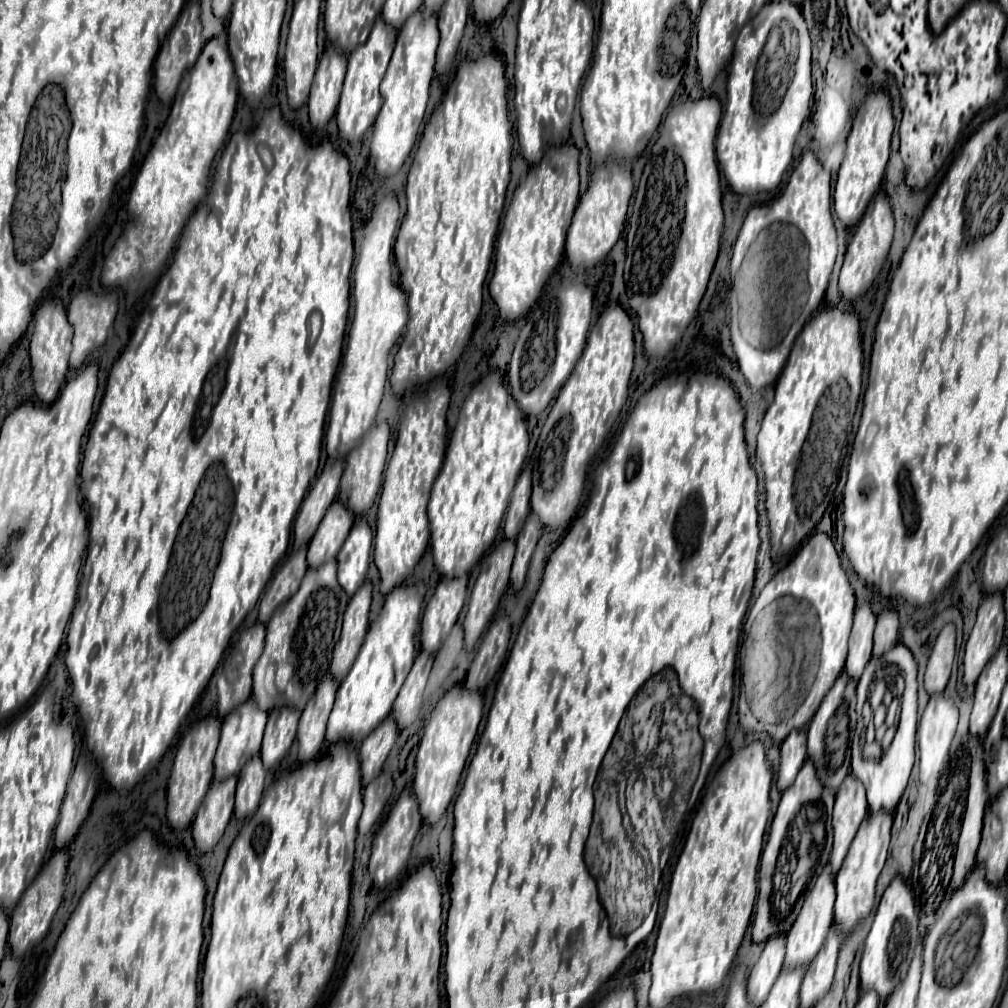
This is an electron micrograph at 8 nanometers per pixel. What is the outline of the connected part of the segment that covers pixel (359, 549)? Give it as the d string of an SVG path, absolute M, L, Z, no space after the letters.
M357 517L349 531L349 537L345 539L337 555L339 563L337 579L349 597L365 581L369 567L369 553L371 553L371 527L363 517Z

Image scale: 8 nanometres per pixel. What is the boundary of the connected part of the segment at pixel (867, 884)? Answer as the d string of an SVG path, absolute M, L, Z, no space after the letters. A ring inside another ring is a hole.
M877 813L867 815L867 819L859 825L857 835L847 851L847 857L837 873L835 885L837 885L837 899L835 899L835 925L841 927L843 935L847 935L859 921L863 921L871 907L875 897L875 883L877 877L885 865L887 859L887 847L889 847L889 831L891 831L893 815L889 813Z

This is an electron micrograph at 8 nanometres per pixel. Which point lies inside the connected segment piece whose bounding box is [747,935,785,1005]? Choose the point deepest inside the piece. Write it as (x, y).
(763, 974)

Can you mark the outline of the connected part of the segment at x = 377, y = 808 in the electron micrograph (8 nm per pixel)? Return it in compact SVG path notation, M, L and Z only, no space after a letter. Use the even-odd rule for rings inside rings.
M381 771L375 781L363 789L363 813L359 819L359 835L365 835L381 817L387 801L393 793L393 779Z

